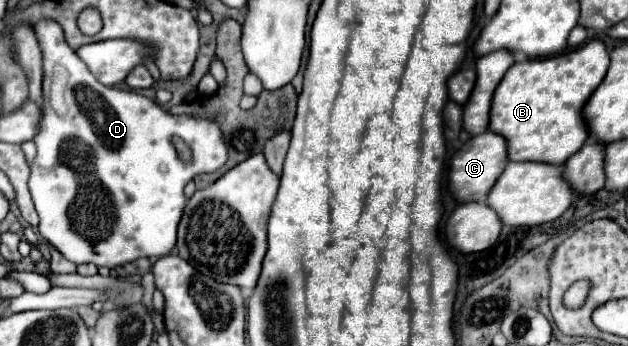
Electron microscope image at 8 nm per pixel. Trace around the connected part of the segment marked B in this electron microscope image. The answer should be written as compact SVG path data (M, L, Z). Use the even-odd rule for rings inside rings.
M591 40L551 58L515 62L499 82L489 112L489 130L507 140L509 160L561 166L573 156L589 140L581 108L601 84L607 66L609 56L601 40Z

